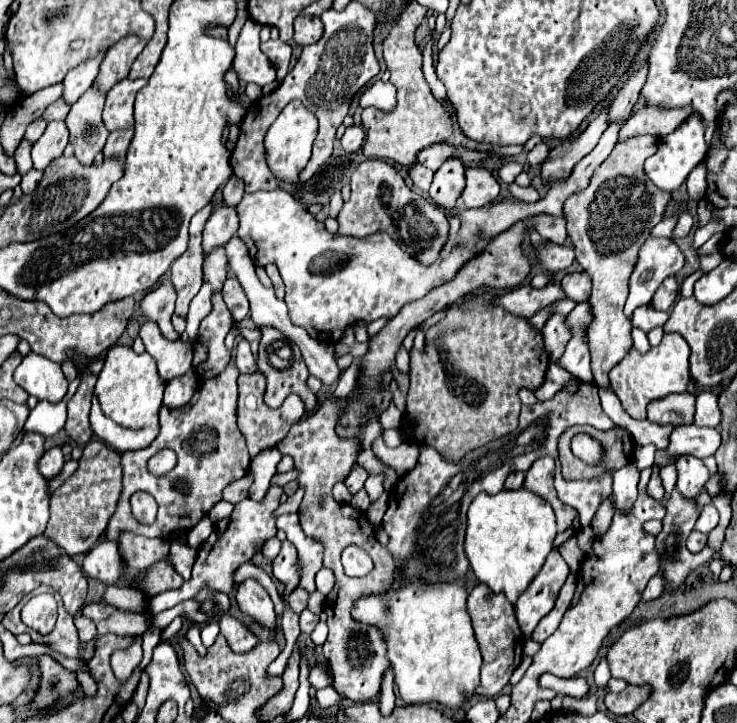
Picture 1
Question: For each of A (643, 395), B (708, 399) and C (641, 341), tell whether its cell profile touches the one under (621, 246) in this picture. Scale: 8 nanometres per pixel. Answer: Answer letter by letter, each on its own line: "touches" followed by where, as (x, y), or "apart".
A: touches (615, 365)
B: apart
C: touches (631, 338)

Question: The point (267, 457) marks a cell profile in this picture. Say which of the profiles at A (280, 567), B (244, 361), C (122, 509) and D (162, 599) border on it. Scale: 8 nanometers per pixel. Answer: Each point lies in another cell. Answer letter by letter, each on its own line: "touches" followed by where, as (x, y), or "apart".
A: apart
B: apart
C: touches (248, 464)
D: touches (263, 495)

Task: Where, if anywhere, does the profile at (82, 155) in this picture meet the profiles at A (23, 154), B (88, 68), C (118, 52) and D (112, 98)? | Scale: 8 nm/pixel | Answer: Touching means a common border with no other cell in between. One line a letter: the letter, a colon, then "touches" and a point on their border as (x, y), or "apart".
A: apart
B: touches (80, 96)
C: touches (97, 90)
D: touches (101, 114)

